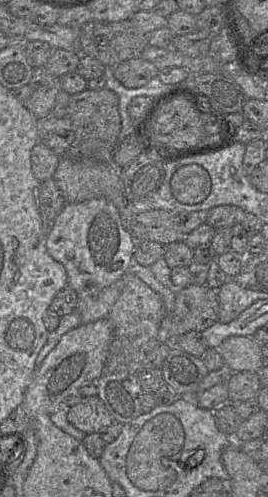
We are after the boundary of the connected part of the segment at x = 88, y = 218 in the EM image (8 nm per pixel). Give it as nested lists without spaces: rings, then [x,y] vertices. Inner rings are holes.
[[[104,198],[66,203],[49,229],[46,248],[67,273],[67,287],[80,292],[87,287],[106,287],[122,277],[134,261],[136,240],[122,224],[116,207]]]

